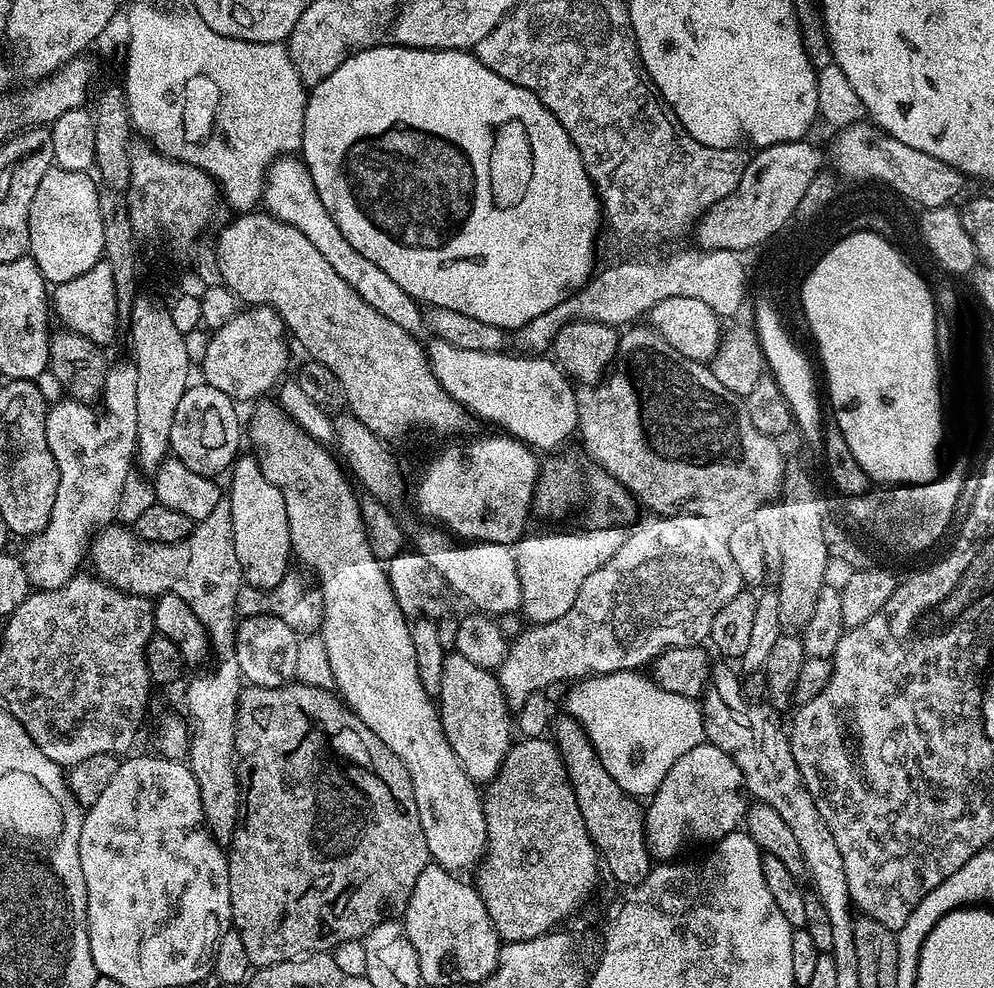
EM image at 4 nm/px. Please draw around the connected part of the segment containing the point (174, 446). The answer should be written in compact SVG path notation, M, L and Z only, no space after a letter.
M203 382L193 383L182 394L174 422L170 426L168 447L175 459L182 461L194 474L219 477L219 472L231 469L242 440L242 420L236 417L237 405L220 390Z

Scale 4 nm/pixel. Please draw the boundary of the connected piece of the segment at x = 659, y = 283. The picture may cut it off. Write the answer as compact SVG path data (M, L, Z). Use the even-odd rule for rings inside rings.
M723 248L695 251L668 256L664 261L656 260L653 264L612 264L601 272L599 269L584 287L570 298L558 302L554 310L546 310L546 314L538 314L538 318L530 318L526 326L515 329L516 344L520 347L517 349L530 356L544 356L551 349L558 330L574 322L593 320L613 326L628 326L666 298L698 298L698 302L706 302L706 306L721 318L734 315L744 304L744 260L737 253Z

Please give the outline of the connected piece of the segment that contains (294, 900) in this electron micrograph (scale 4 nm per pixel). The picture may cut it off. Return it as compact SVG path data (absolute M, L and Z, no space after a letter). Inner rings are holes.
M299 682L285 683L277 688L254 688L245 687L240 693L240 700L236 704L236 733L234 734L234 746L236 747L236 774L242 789L242 815L236 825L236 832L232 835L232 843L227 845L226 855L228 858L228 877L230 878L230 906L232 907L231 927L240 935L243 944L246 946L246 954L250 962L256 968L274 966L278 962L295 960L307 956L310 952L326 952L339 946L347 940L363 940L374 926L382 922L399 917L404 907L408 905L410 894L414 890L414 882L418 882L418 874L430 863L428 847L426 846L426 834L422 834L422 822L418 822L418 802L414 802L414 786L410 782L410 774L406 766L395 756L391 750L374 734L374 730L366 727L357 716L348 709L331 691L316 688L313 685L301 684Z

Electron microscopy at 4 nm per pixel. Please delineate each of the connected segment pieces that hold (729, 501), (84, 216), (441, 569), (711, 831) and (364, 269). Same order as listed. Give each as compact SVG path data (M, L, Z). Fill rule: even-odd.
M638 326L629 327L621 335L616 359L612 361L606 376L608 384L597 382L591 386L580 386L575 389L578 406L578 436L579 439L584 439L585 450L596 459L593 461L603 468L606 474L615 478L643 507L645 504L650 510L649 513L658 516L705 516L713 522L720 522L720 519L728 520L727 522L749 519L763 504L775 501L784 487L786 461L780 453L779 446L776 445L777 441L754 428L741 401L730 390L726 390L726 386L718 382L718 378L714 378L711 367L707 363L691 360L678 354L651 326L636 327Z
M53 167L42 174L42 182L38 182L38 191L34 193L34 202L30 202L30 246L28 251L38 270L44 275L49 285L70 282L70 278L78 278L78 274L86 274L90 266L105 259L103 246L103 216L100 209L101 189L97 181L91 180L88 172L75 172Z
M432 528L418 529L414 548L441 575L445 585L451 591L453 588L466 603L473 604L472 608L477 613L487 614L492 618L519 613L522 586L519 585L518 570L509 545L468 542L461 546L459 543L451 544L447 540L449 537L443 531L440 532L435 532Z
M707 742L694 746L694 750L686 750L670 766L670 774L666 774L662 786L647 801L644 829L648 852L653 861L672 862L679 857L676 856L679 852L695 844L711 846L743 825L749 803L742 770L738 770L734 758Z
M289 154L279 157L268 167L268 174L264 177L262 204L273 216L294 226L294 230L299 230L301 234L306 234L306 238L314 242L318 254L322 254L322 258L330 262L330 266L338 273L338 278L342 278L342 282L346 282L346 286L354 290L354 294L362 298L366 306L370 306L382 318L388 318L390 322L394 322L394 326L402 327L408 333L416 334L421 331L422 310L417 301L407 296L396 282L391 281L382 270L378 270L378 266L374 266L374 262L362 258L362 254L358 254L358 250L354 250L354 246L350 246L350 242L342 238L338 226L322 206L322 200L314 190L303 159Z

